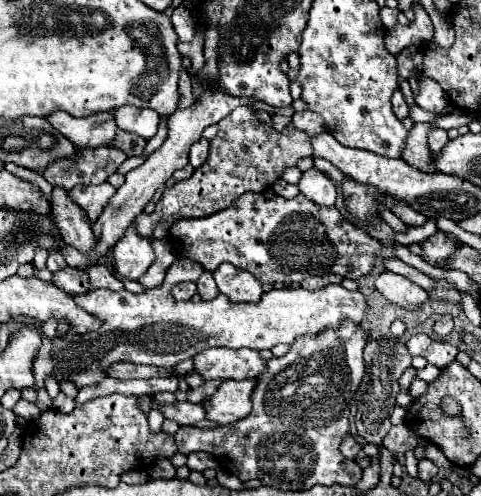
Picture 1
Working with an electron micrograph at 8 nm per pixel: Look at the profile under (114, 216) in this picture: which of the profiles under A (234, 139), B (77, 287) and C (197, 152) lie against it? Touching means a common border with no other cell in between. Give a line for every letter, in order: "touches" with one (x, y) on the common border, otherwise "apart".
A: touches (234, 109)
B: touches (77, 268)
C: touches (190, 148)

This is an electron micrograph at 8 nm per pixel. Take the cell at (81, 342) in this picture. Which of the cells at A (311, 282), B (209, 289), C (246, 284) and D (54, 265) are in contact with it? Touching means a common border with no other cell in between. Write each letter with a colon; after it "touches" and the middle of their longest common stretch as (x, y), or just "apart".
A: touches (320, 287)
B: touches (210, 299)
C: touches (240, 301)
D: apart

